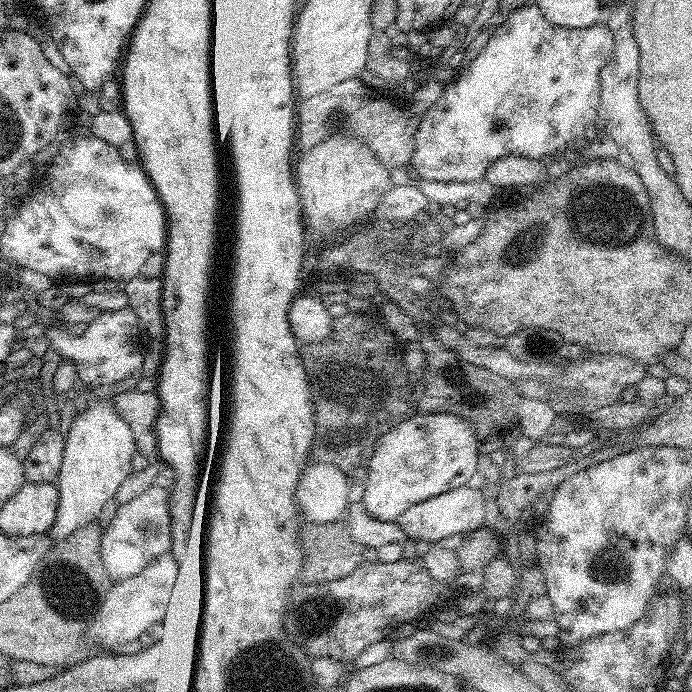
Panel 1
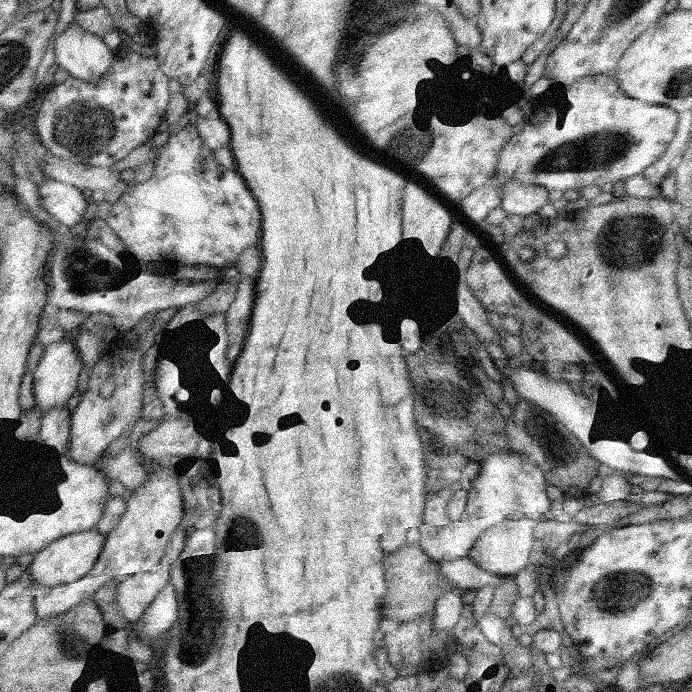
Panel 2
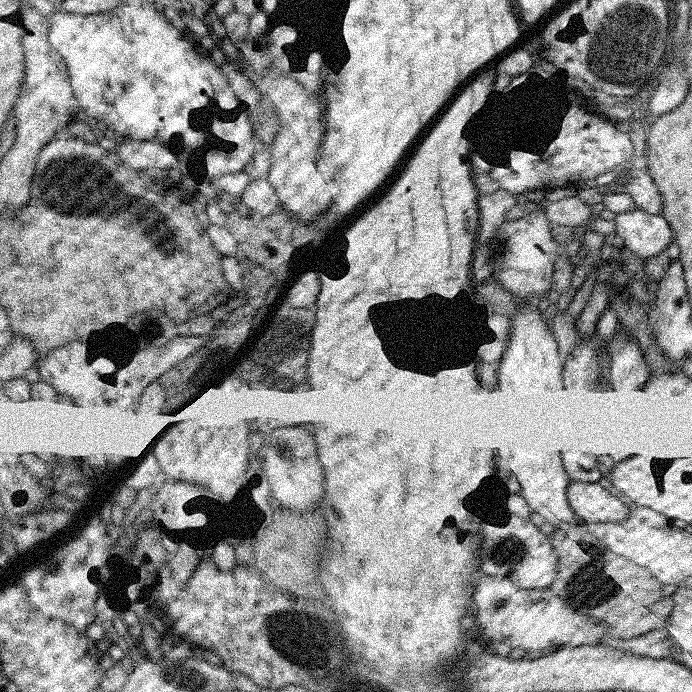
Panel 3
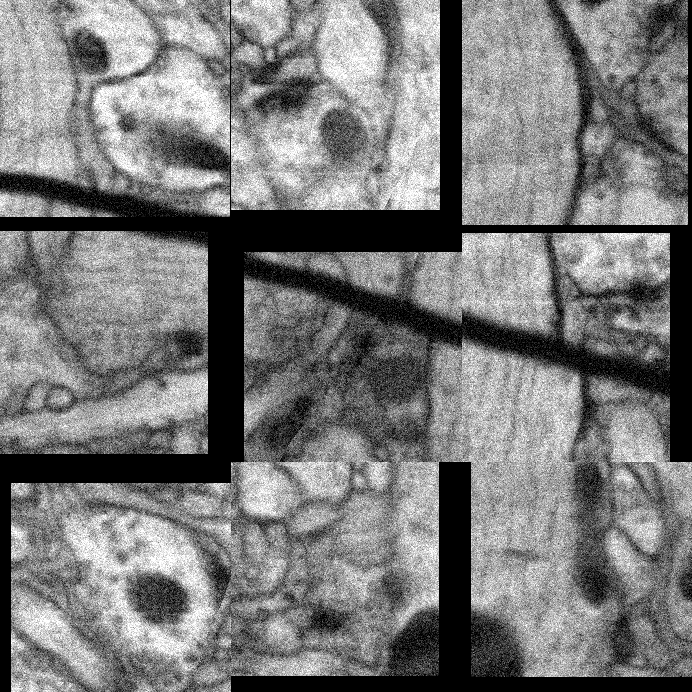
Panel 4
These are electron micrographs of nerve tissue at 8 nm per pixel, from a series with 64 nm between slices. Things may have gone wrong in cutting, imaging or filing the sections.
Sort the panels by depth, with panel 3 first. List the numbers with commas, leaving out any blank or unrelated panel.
3, 1, 4, 2

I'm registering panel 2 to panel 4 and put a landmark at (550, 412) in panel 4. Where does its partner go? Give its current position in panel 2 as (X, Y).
(245, 458)

